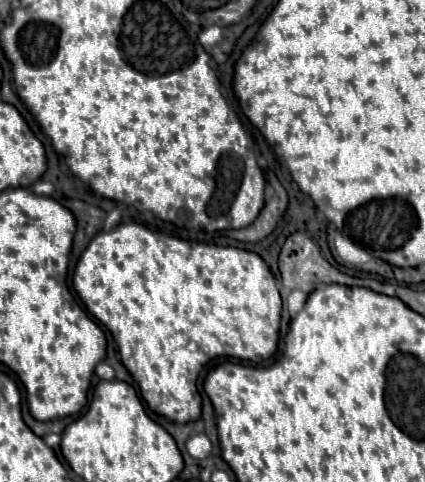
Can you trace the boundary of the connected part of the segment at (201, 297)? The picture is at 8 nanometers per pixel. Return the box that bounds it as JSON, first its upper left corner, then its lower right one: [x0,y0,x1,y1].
[72,223,282,423]

